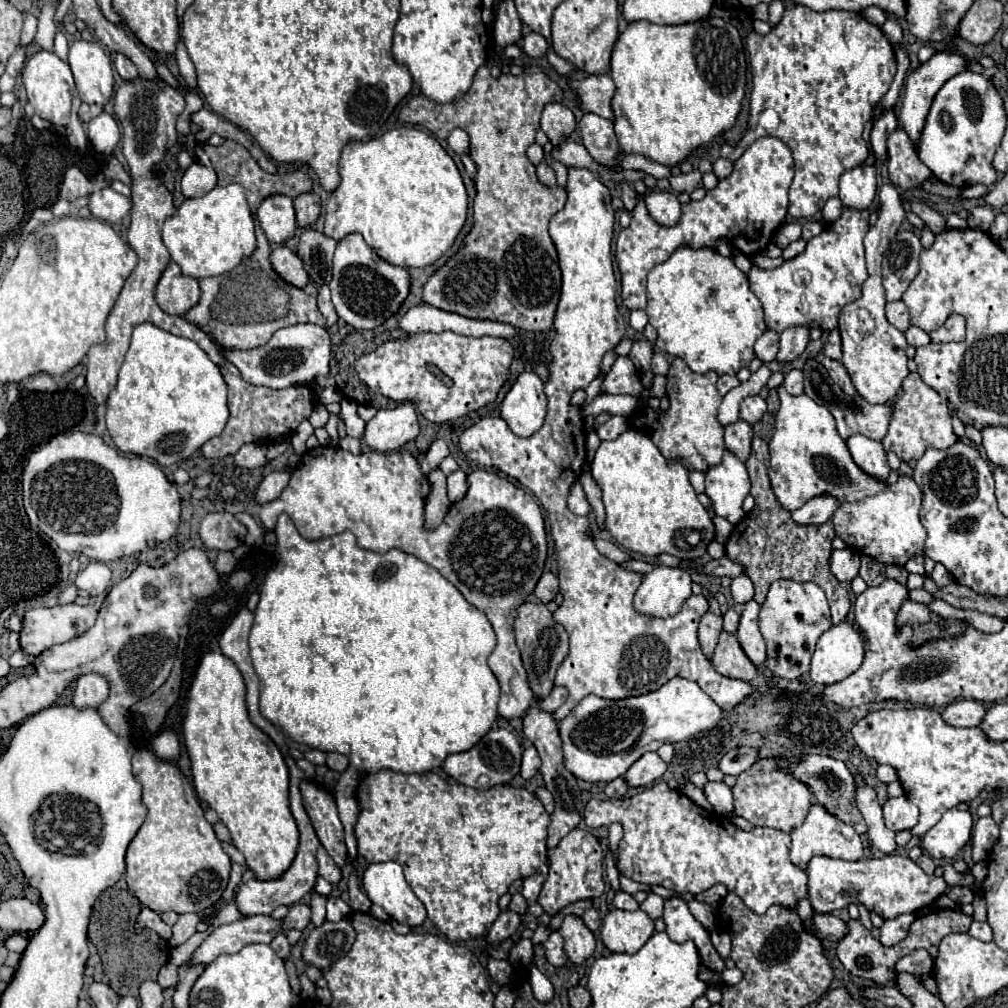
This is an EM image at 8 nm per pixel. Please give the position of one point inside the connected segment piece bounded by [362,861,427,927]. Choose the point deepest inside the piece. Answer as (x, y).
(384, 883)

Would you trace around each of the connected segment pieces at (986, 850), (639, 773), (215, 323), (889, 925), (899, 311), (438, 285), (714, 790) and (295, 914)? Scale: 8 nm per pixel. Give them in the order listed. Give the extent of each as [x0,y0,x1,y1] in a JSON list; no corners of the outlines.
[[973,817,999,861],[625,751,667,787],[185,225,327,351],[879,915,915,947],[885,301,911,331],[399,65,567,331],[703,783,733,815],[283,903,311,931]]

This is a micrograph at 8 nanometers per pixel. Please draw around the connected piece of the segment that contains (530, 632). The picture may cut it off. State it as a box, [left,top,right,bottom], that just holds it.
[515,601,569,697]

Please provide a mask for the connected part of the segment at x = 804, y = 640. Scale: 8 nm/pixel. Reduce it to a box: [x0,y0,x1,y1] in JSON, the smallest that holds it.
[759,579,831,679]

